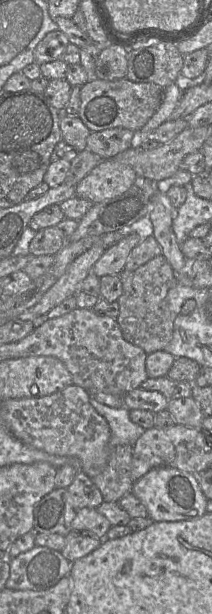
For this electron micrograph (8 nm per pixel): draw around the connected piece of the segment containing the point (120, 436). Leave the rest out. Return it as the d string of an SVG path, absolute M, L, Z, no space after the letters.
M91 397L90 403L93 408L106 419L110 431L110 447L128 444L133 447L145 429L130 420L129 411L126 407L112 408L97 402Z

